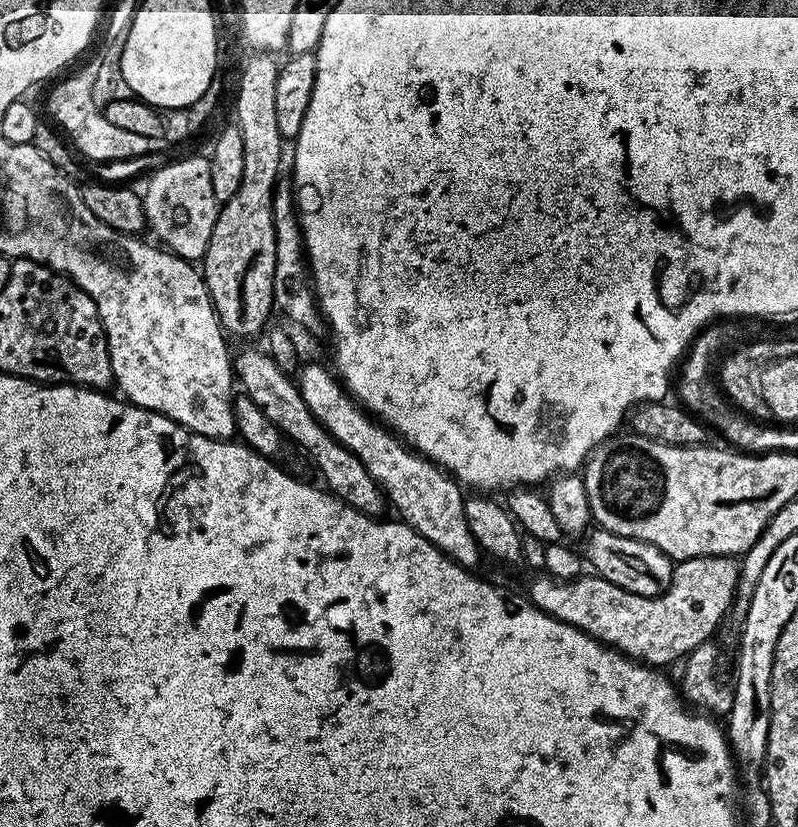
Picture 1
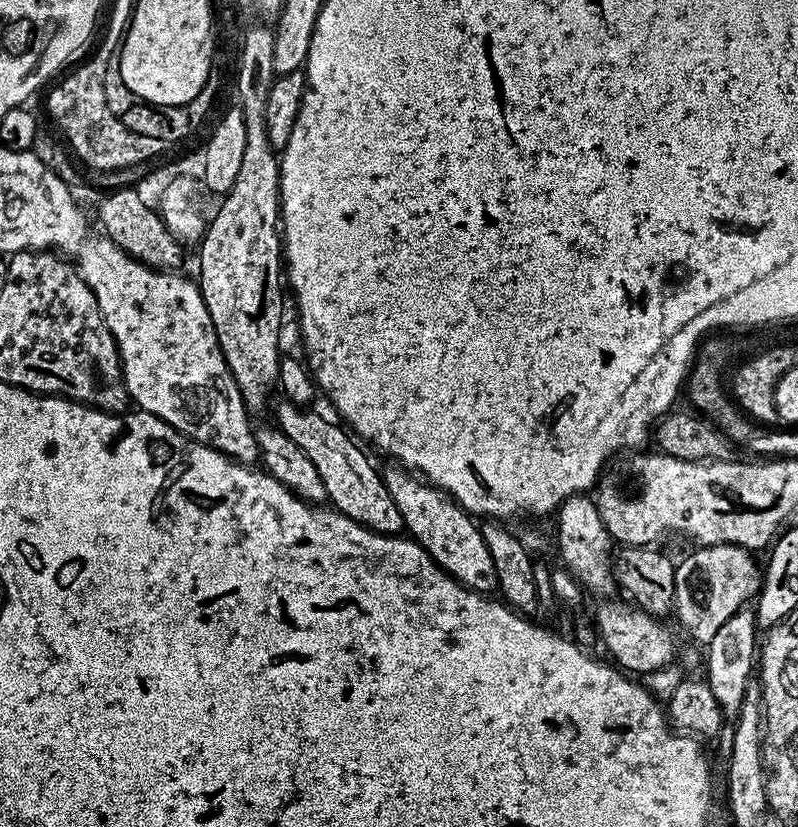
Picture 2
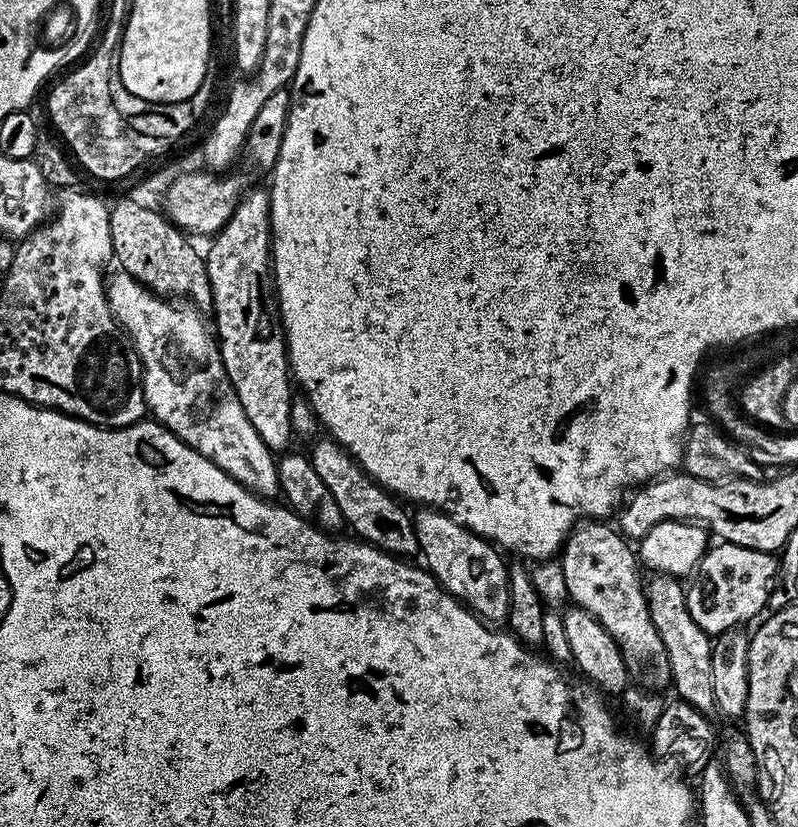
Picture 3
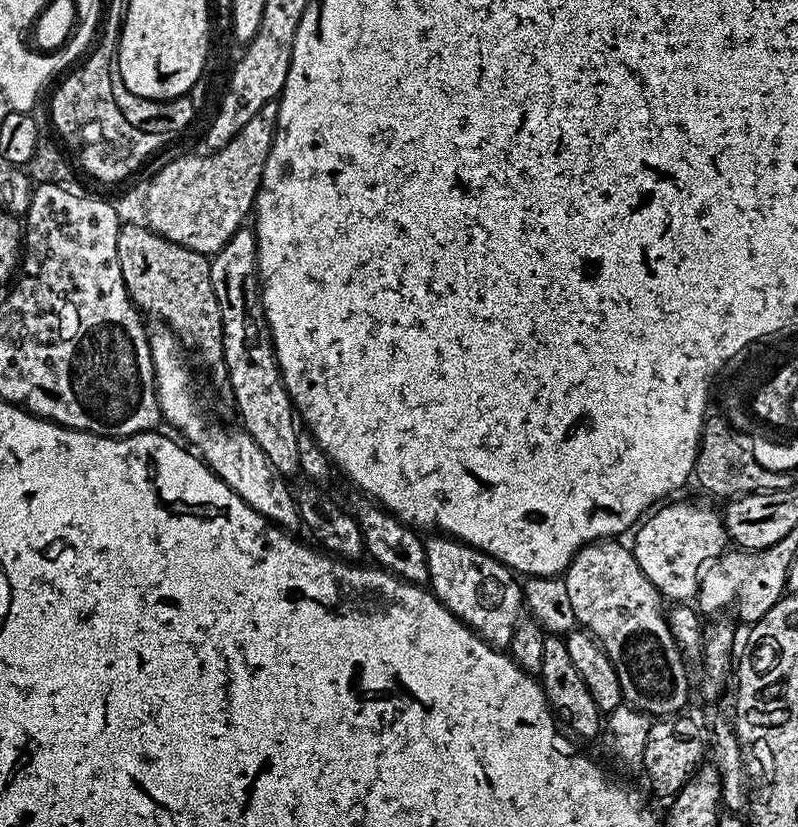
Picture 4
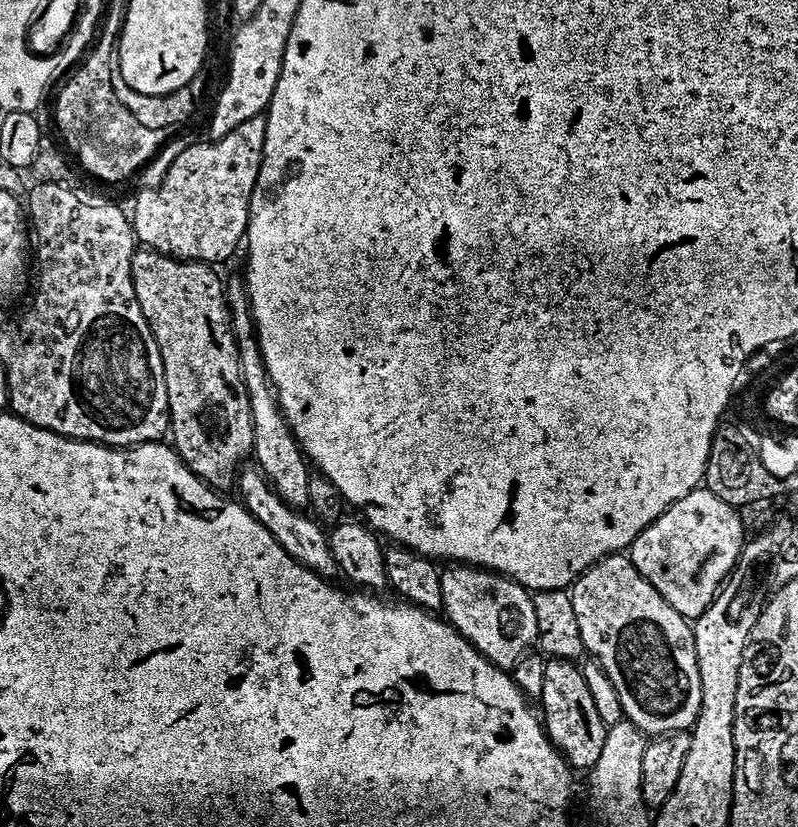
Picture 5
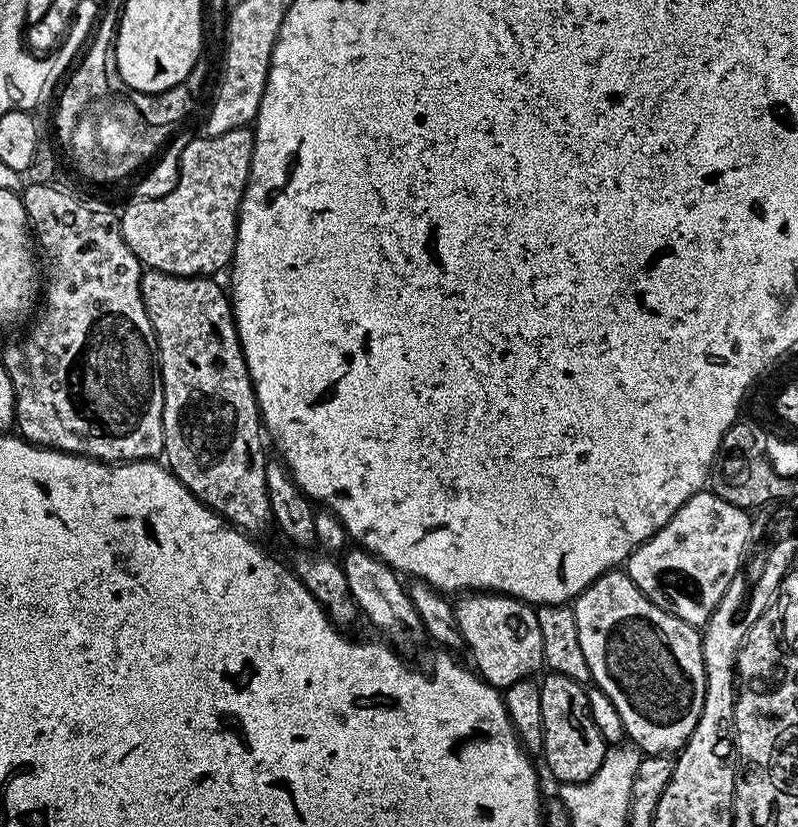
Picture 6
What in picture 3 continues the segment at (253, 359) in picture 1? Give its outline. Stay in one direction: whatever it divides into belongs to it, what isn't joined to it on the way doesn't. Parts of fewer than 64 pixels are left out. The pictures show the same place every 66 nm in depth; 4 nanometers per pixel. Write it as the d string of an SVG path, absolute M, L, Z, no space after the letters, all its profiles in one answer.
M316 438L311 441L310 459L314 470L318 470L318 478L322 478L326 486L330 486L330 494L334 494L334 502L338 502L338 510L342 510L345 525L349 529L352 527L357 532L353 533L363 543L373 544L374 547L381 548L391 556L415 557L420 547L418 534L412 525L413 513L397 497L372 480L370 474L362 470L359 462L353 456L349 456L348 451L337 440L320 439Z

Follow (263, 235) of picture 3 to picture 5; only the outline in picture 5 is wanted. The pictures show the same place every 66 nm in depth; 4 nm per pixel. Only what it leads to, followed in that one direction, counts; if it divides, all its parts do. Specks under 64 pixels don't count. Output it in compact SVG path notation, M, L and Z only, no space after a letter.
M239 279L228 280L226 284L226 295L228 298L228 306L232 313L232 329L236 335L236 345L238 346L238 354L240 355L240 373L244 379L244 386L248 401L250 402L250 418L254 428L254 442L252 443L251 455L256 456L254 461L255 467L267 478L269 484L272 485L273 491L276 492L278 498L289 507L300 510L305 507L310 498L310 464L303 452L300 451L300 444L292 436L292 432L288 429L288 423L284 420L284 416L280 413L280 404L277 395L274 393L272 384L268 381L268 371L264 368L264 359L260 353L260 346L256 343L256 334L252 322L252 309L248 302L248 294L245 285Z

